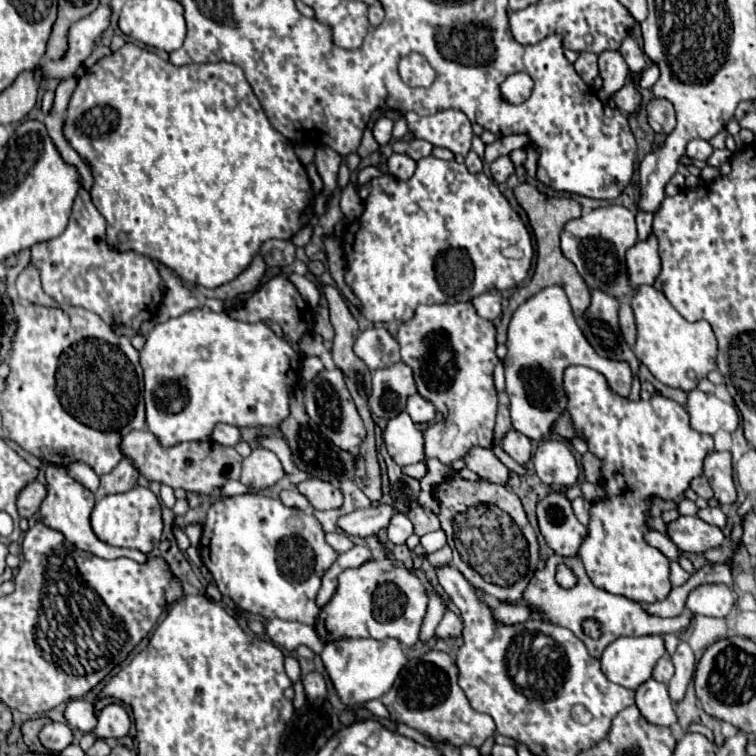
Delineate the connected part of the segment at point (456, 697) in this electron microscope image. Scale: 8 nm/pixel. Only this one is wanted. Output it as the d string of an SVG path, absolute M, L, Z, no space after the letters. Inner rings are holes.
M432 649L420 659L408 661L396 677L392 689L382 695L380 701L386 705L392 721L404 723L432 739L448 739L456 747L480 747L488 737L496 733L492 717L470 707L464 691L458 687L456 661L444 651Z

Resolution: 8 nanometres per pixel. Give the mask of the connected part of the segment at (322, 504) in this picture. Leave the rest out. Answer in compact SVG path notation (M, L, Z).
M306 479L298 485L298 491L304 493L304 497L308 497L308 501L312 503L314 509L318 511L326 511L326 509L338 509L342 505L342 491L332 487L326 481L318 481L318 479Z

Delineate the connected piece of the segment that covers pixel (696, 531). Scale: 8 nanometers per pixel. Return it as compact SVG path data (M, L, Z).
M680 515L676 521L666 523L668 537L676 543L682 553L706 553L712 547L720 547L724 535L718 527L708 525L698 515Z

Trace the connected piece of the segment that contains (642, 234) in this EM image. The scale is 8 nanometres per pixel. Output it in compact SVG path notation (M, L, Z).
M638 211L636 213L636 225L638 225L638 239L644 241L652 233L652 213Z

